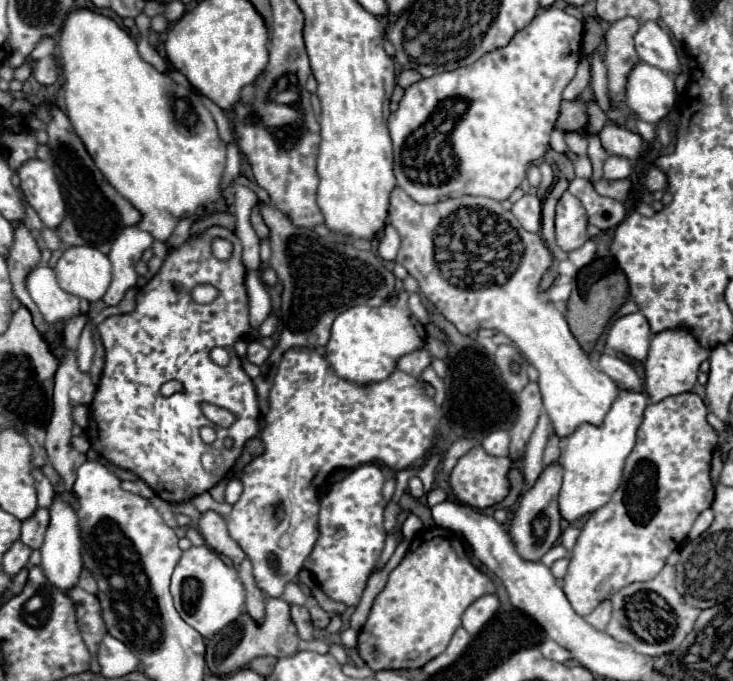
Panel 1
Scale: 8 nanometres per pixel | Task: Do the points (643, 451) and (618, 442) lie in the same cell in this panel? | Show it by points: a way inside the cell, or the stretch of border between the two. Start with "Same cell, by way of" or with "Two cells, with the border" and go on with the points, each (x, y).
Two cells, with the border (611, 498), (612, 494), (618, 489), (618, 486), (620, 486), (625, 461), (636, 445), (638, 428), (642, 425), (644, 410), (648, 407), (649, 403)

